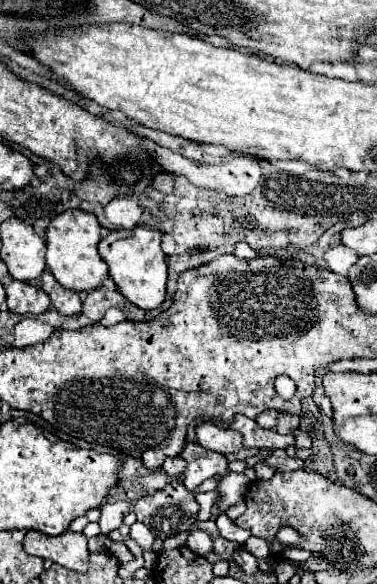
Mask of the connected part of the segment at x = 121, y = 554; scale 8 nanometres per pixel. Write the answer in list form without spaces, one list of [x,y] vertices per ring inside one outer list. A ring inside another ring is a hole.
[[[112,542],[109,552],[116,557],[121,564],[129,563],[135,559],[134,555],[130,552],[124,542]]]

